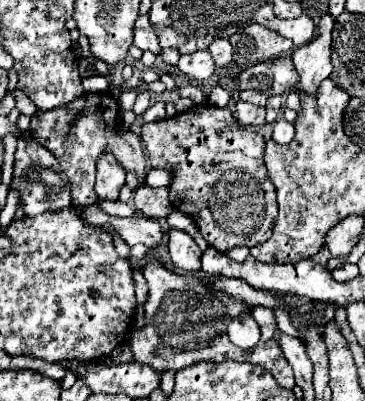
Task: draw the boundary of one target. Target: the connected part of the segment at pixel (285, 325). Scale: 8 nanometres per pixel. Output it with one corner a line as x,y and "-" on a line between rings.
276,310
274,314
276,314
276,322
278,322
278,328
280,328
284,334
288,334
288,336
294,336
294,338
300,338
300,342
304,342
304,344
306,344
306,340
300,336
300,332
298,332
298,330
292,326
292,322
290,322
288,314
284,314
282,310

